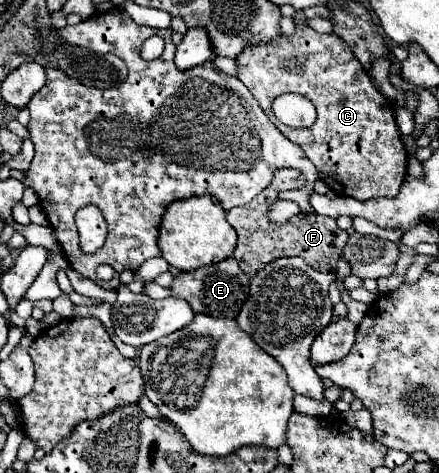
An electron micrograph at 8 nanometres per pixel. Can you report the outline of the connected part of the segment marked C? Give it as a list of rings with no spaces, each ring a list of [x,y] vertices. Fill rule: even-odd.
[[[298,25],[296,33],[292,37],[280,35],[274,41],[258,47],[246,47],[242,51],[242,57],[236,59],[238,63],[238,79],[250,89],[250,93],[258,99],[268,119],[294,143],[302,147],[306,157],[314,163],[314,167],[320,173],[320,179],[330,185],[332,191],[344,197],[354,199],[370,199],[370,197],[394,197],[398,195],[398,189],[406,177],[406,163],[408,153],[402,143],[402,137],[398,135],[398,125],[394,121],[394,111],[388,99],[372,85],[370,75],[366,69],[358,63],[350,47],[338,37],[338,35],[322,35],[314,31],[308,25]],[[282,93],[298,93],[308,95],[308,99],[314,103],[318,117],[312,127],[308,129],[294,129],[284,127],[272,113],[272,101]]]

